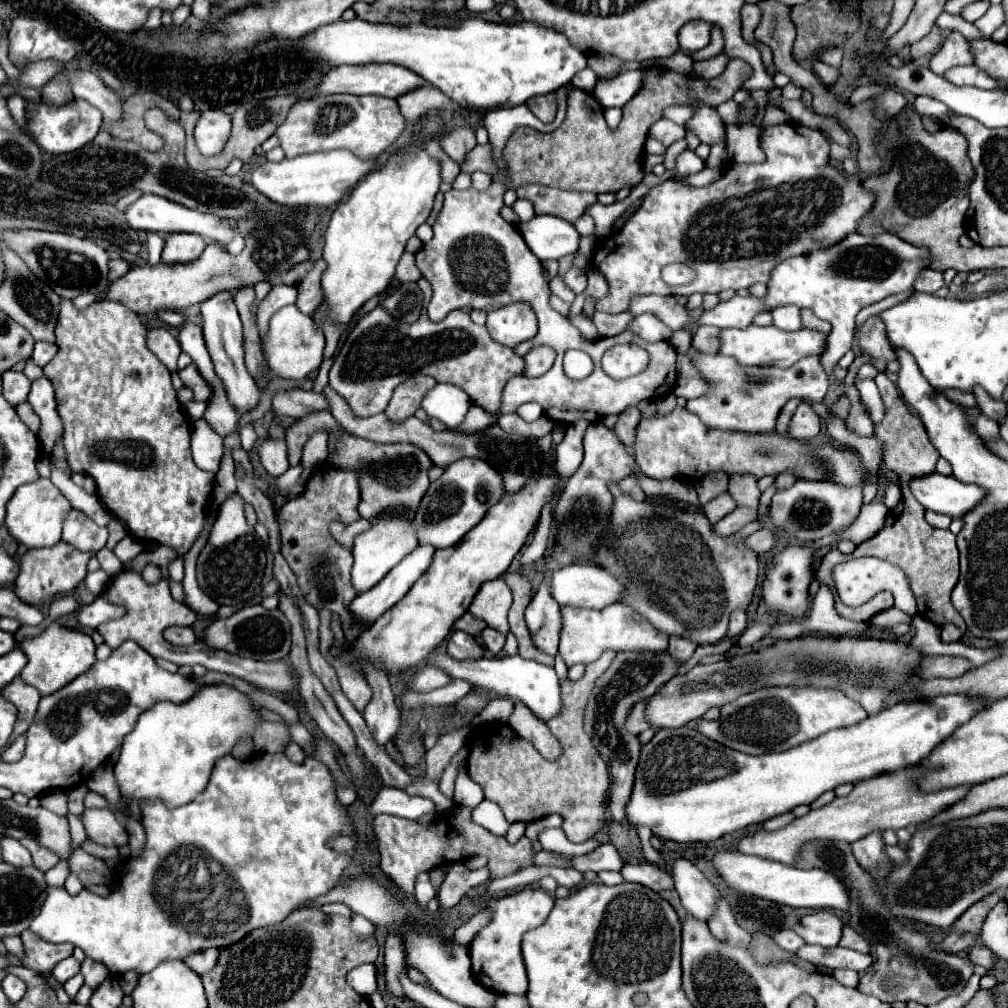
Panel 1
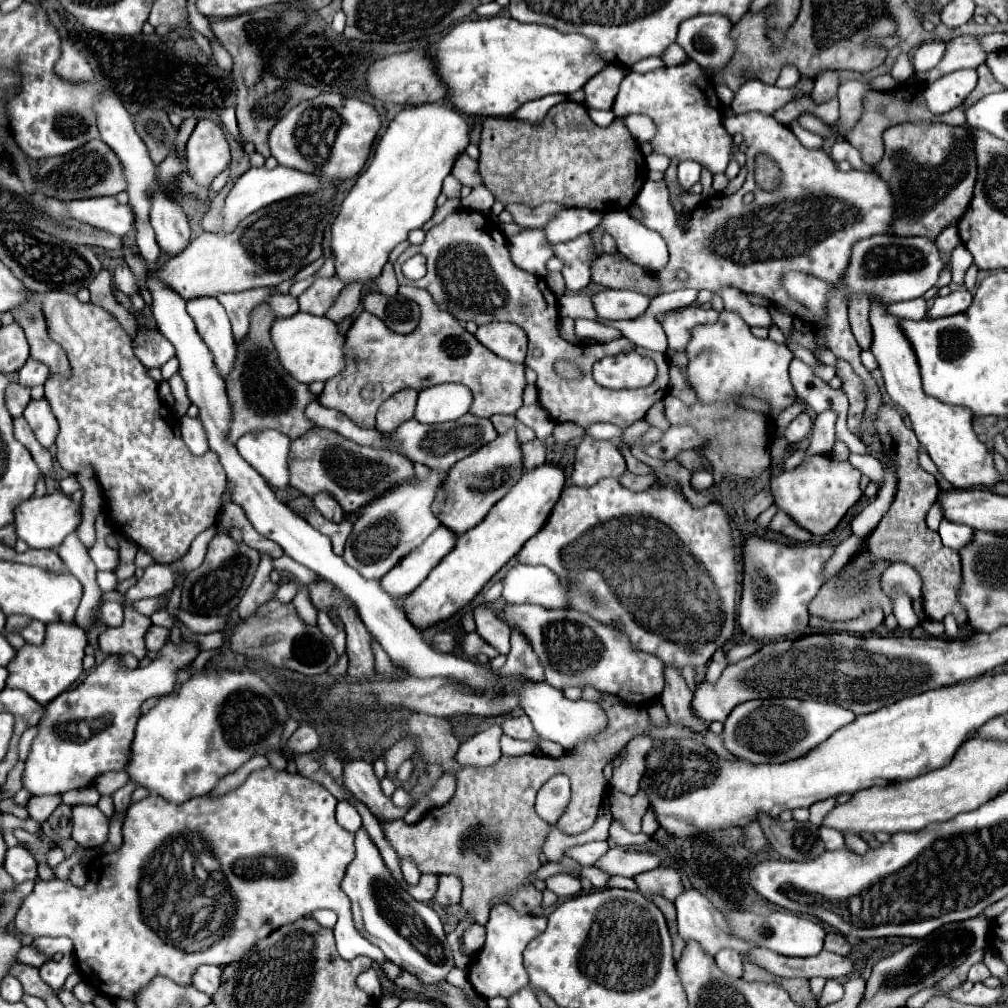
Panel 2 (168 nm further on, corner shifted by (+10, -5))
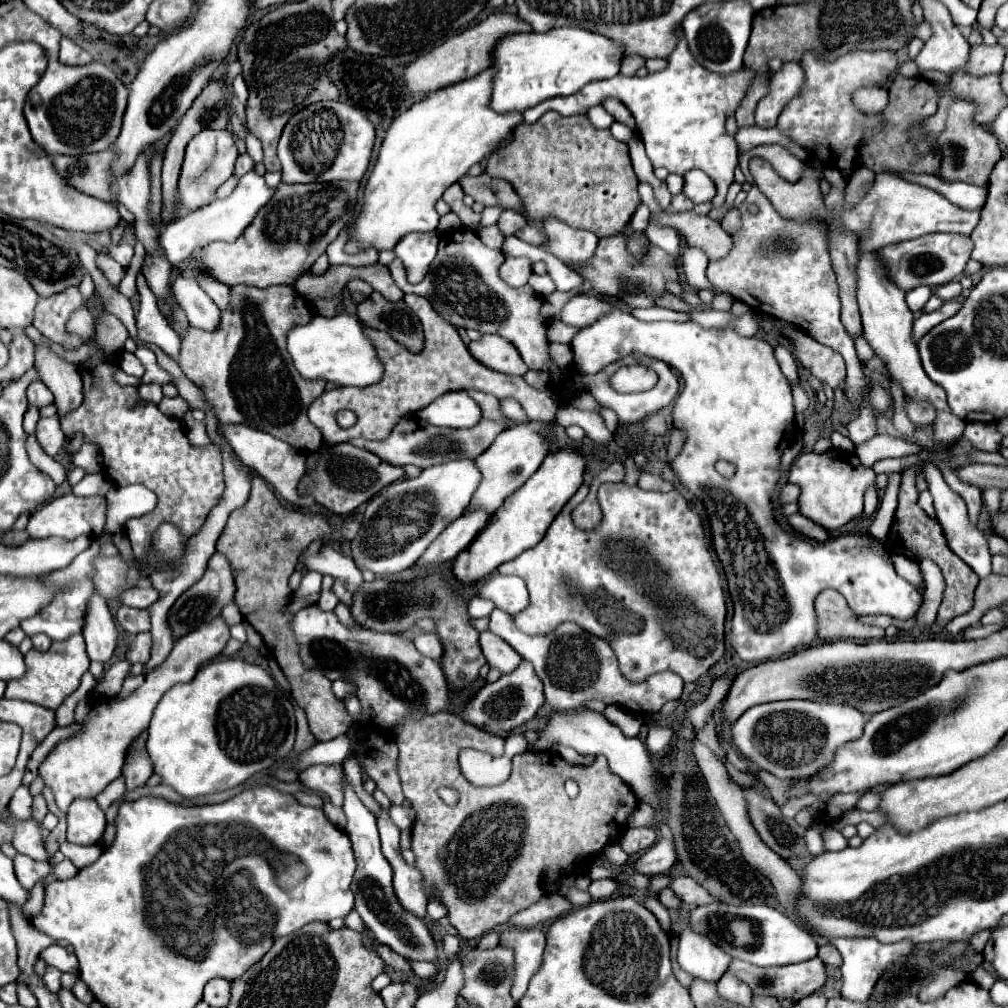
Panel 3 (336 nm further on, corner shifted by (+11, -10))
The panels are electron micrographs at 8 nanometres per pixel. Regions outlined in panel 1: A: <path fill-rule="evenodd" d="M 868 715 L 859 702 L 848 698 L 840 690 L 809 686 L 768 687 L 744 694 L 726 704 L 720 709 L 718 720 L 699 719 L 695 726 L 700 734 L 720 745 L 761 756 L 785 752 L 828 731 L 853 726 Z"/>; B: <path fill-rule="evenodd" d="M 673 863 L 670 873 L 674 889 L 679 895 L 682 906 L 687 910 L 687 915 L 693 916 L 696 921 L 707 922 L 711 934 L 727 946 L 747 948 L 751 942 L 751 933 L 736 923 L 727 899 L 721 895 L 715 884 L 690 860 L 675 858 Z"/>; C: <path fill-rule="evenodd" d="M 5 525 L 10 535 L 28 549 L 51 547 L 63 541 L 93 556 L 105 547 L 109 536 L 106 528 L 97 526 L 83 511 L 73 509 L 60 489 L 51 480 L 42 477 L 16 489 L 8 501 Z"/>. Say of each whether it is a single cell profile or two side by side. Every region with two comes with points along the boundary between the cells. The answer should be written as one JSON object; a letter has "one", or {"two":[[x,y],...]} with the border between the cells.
{"A":"one","B":{"two":[[721,895],[715,909],[708,922]]},"C":{"two":[[72,508],[62,524],[61,540]]}}

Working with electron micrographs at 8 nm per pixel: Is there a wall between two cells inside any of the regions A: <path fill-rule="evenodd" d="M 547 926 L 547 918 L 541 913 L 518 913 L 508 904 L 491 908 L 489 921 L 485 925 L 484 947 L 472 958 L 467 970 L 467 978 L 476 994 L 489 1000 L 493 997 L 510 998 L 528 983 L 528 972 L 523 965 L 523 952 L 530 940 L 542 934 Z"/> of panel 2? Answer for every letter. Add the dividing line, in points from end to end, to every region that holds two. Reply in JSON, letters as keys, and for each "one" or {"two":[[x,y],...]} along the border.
{"A":"one"}

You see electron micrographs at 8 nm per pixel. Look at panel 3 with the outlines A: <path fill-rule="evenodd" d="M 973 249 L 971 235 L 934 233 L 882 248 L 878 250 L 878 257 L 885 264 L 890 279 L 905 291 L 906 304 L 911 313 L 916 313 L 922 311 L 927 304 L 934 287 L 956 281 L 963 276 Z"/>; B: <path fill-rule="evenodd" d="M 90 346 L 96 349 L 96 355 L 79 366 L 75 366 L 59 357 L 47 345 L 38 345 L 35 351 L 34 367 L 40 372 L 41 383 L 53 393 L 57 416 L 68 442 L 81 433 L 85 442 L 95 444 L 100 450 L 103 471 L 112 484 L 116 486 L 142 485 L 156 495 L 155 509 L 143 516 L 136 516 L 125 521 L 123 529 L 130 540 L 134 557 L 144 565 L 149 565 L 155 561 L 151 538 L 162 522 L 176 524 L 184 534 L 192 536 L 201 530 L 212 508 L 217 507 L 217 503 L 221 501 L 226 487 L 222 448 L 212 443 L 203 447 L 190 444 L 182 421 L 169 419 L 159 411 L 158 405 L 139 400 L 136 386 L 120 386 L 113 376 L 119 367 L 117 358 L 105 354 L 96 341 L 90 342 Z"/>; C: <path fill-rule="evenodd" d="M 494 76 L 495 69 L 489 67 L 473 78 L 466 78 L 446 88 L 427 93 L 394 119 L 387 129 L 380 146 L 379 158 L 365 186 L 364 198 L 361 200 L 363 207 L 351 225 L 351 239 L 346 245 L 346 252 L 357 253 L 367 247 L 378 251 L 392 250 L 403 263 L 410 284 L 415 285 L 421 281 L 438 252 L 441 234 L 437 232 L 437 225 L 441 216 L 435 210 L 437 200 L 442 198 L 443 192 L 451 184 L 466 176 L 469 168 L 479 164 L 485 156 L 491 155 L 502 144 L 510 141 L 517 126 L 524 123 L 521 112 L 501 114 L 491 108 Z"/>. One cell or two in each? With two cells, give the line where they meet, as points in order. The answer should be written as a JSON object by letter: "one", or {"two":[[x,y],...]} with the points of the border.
{"A":{"two":[[932,288],[928,285],[916,285],[905,292]]},"B":{"two":[[78,366],[77,369],[82,380],[83,399],[78,407],[60,419]]},"C":{"two":[[436,231],[410,231],[392,249]]}}

